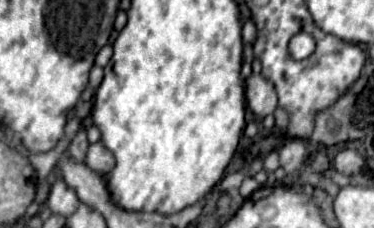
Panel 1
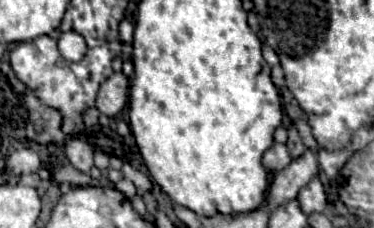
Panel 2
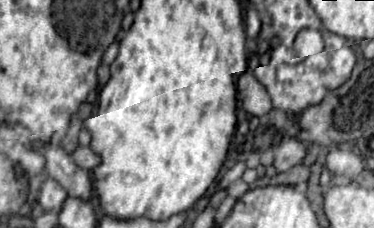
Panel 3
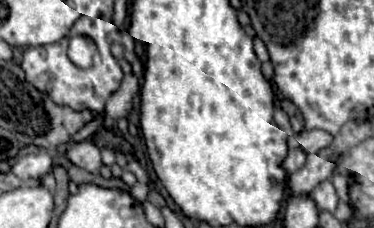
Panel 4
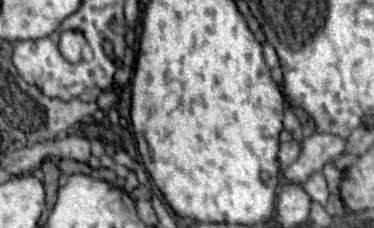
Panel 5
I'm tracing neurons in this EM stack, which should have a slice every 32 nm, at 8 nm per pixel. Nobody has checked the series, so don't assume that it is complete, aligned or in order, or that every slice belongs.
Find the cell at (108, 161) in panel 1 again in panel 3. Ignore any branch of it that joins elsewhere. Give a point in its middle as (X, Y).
(84, 158)

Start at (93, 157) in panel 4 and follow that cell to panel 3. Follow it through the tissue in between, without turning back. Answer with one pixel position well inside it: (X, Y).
(290, 152)

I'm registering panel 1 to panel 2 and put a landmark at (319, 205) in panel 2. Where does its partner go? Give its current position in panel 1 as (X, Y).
(54, 205)

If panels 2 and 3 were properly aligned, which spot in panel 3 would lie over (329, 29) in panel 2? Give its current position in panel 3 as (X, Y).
(51, 27)

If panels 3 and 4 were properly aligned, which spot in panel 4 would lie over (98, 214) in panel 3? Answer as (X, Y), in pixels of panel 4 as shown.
(278, 217)

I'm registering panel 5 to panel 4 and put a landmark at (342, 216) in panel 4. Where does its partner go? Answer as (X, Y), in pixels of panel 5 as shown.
(332, 211)

